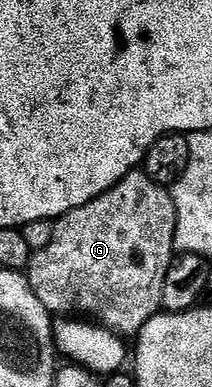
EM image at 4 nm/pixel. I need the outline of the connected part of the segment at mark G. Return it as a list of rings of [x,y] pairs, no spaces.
[[[137,168],[131,170],[121,182],[114,184],[114,188],[110,188],[106,192],[102,192],[102,196],[98,196],[94,200],[66,212],[61,218],[55,219],[55,223],[54,240],[50,240],[50,244],[46,244],[46,248],[33,253],[26,271],[26,277],[34,296],[38,296],[38,300],[42,300],[44,307],[53,316],[72,316],[75,314],[87,316],[89,319],[95,320],[99,325],[105,326],[107,330],[113,330],[115,334],[121,336],[129,336],[128,334],[132,334],[131,336],[139,335],[141,328],[154,315],[161,313],[162,287],[166,284],[166,272],[170,272],[170,264],[176,254],[176,245],[174,244],[176,209],[174,208],[174,200],[169,187],[154,184],[154,180],[150,180],[150,176],[146,176],[143,169]]]

